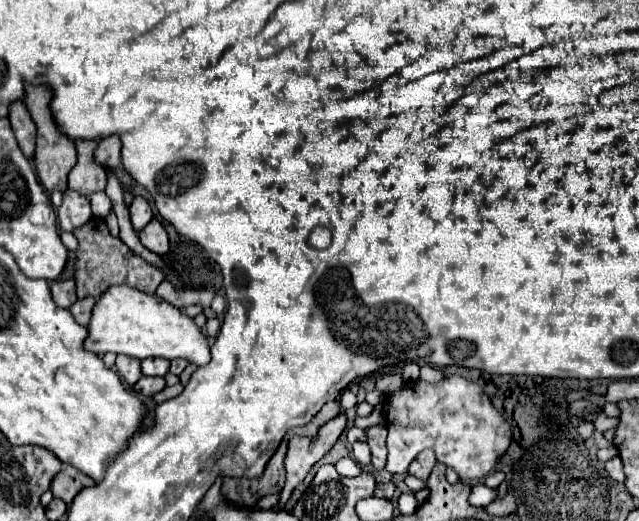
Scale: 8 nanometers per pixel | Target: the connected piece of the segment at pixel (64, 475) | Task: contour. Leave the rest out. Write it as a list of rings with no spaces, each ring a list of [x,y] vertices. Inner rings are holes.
[[[65,466],[51,482],[51,492],[53,496],[61,498],[65,504],[71,504],[71,500],[77,496],[79,490],[87,488],[95,484],[89,476],[85,476],[83,472],[75,470],[73,466]]]

